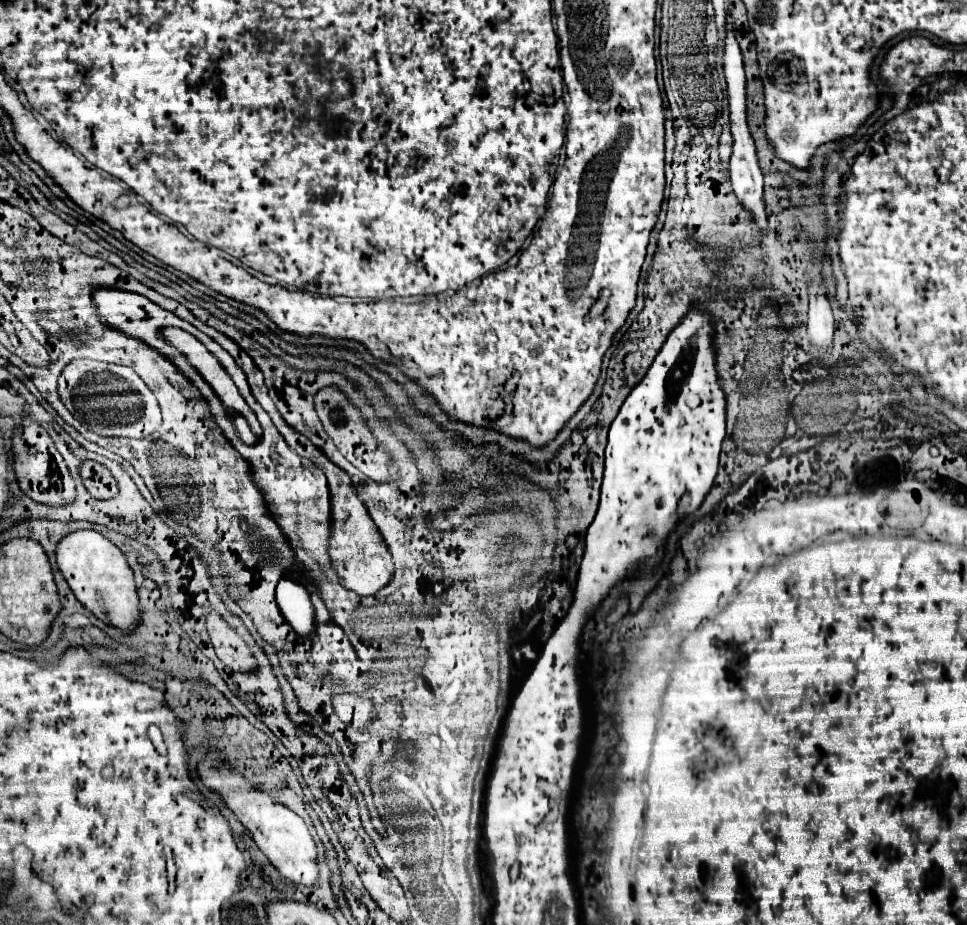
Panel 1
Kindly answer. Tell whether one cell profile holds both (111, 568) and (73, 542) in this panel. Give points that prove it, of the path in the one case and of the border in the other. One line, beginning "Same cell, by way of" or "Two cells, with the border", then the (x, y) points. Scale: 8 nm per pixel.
Same cell, by way of (92, 556)

